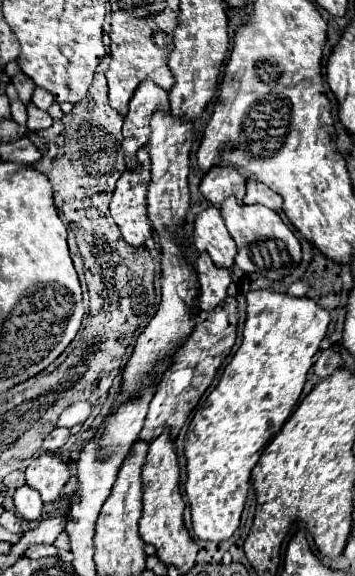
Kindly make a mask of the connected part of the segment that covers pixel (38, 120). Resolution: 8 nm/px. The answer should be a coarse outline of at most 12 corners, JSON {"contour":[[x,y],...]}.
{"contour":[[27,105],[29,131],[45,129],[53,123],[49,113]]}

